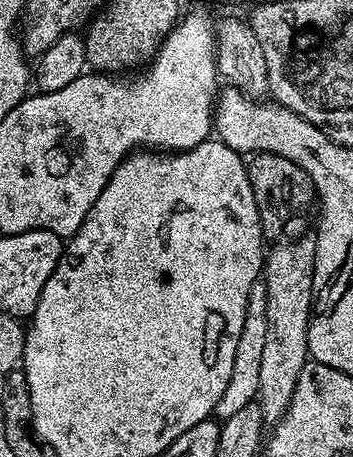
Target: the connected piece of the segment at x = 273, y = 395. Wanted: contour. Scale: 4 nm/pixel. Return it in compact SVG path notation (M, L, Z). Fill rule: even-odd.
M316 237L301 238L298 242L285 242L281 240L277 246L265 255L263 267L263 281L265 295L267 296L267 344L263 344L263 360L259 363L259 388L257 398L261 407L261 415L266 423L276 424L287 412L291 404L291 396L295 396L295 380L299 380L299 372L303 372L305 363L310 361L309 341L309 316L313 312L313 277L315 276L315 248Z

